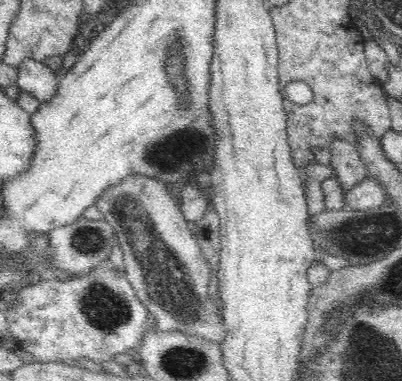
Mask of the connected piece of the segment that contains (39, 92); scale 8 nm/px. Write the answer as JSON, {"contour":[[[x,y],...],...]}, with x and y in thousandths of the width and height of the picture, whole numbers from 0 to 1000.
{"contour":[[[60,155],[45,176],[42,223],[87,255],[100,276],[119,273],[139,249],[147,207],[124,173],[87,155]]]}

